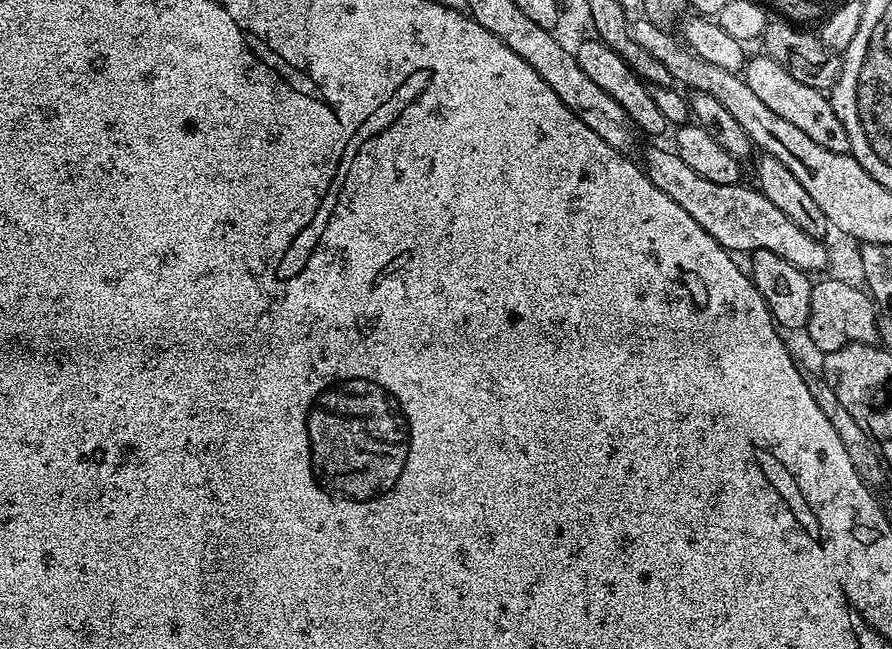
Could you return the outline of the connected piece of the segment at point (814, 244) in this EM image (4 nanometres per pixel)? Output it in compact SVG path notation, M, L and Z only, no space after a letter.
M671 147L646 149L642 167L662 194L678 202L678 206L682 206L682 210L686 210L686 214L690 214L690 218L694 218L694 222L698 222L698 226L702 226L702 230L706 230L706 234L728 252L751 254L754 250L774 250L778 258L786 258L786 262L806 273L823 273L827 269L830 255L827 243L814 239L809 232L802 230L802 226L790 222L790 218L786 218L770 198L763 196L759 188L747 188L744 182L710 182L710 178L702 178L702 174L690 170L690 166L686 166Z

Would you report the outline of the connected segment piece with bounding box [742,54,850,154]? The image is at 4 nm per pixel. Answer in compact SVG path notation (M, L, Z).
M757 54L753 60L751 57L745 63L742 75L750 86L750 90L754 90L754 95L763 104L770 106L770 110L774 110L774 114L779 114L782 118L786 118L786 122L794 122L794 126L798 126L798 130L805 132L809 138L814 138L814 142L818 142L818 146L830 150L830 154L850 153L850 138L846 138L846 126L842 126L842 122L838 122L838 114L834 114L831 99L821 89L811 88L802 82L798 82L798 78L794 78L794 74L790 74L781 64L774 62L774 58L763 54Z

